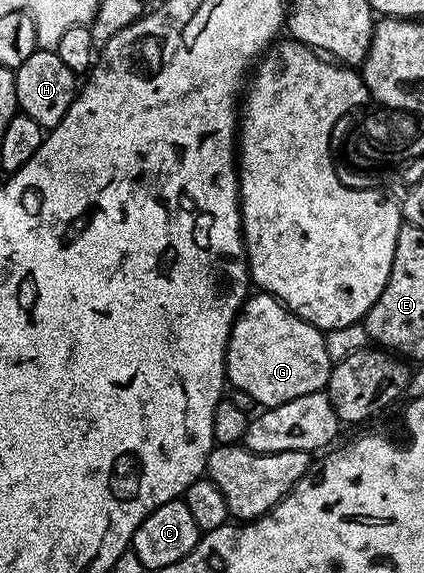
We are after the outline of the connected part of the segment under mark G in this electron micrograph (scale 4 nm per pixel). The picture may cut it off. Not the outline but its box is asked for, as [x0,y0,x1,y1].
[225,290,333,409]

